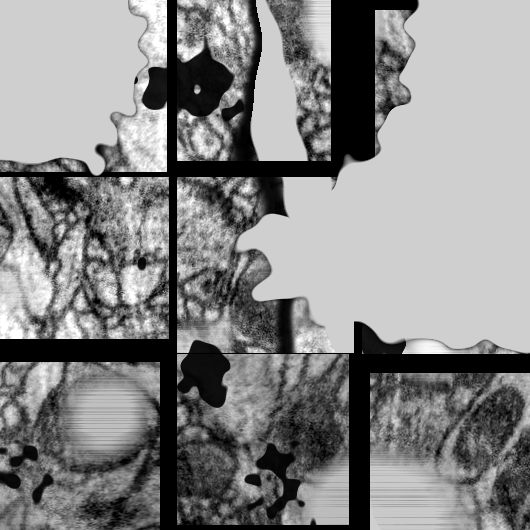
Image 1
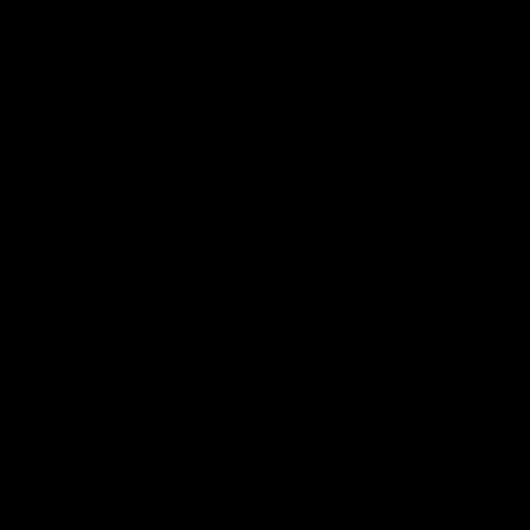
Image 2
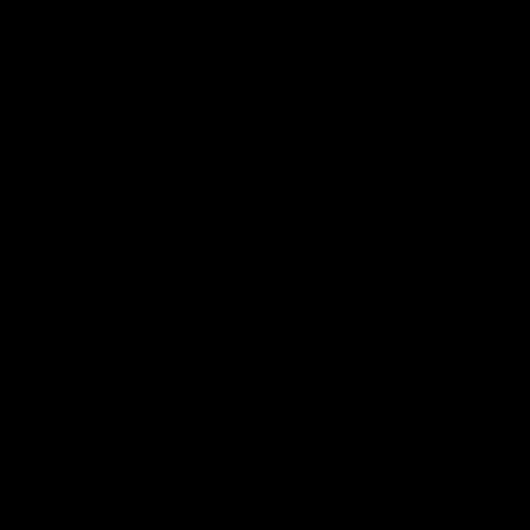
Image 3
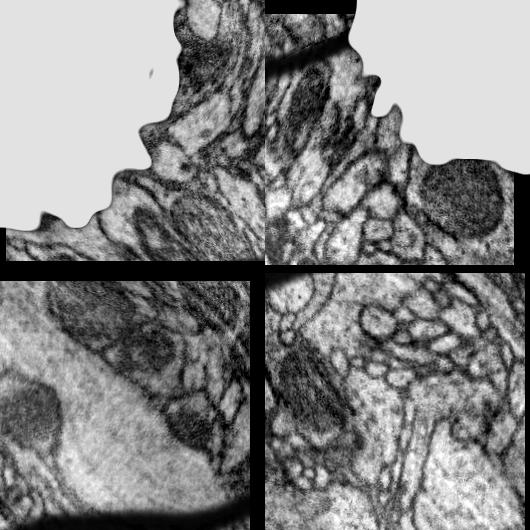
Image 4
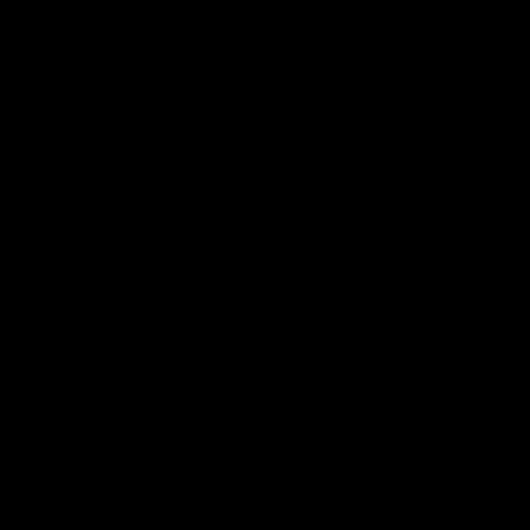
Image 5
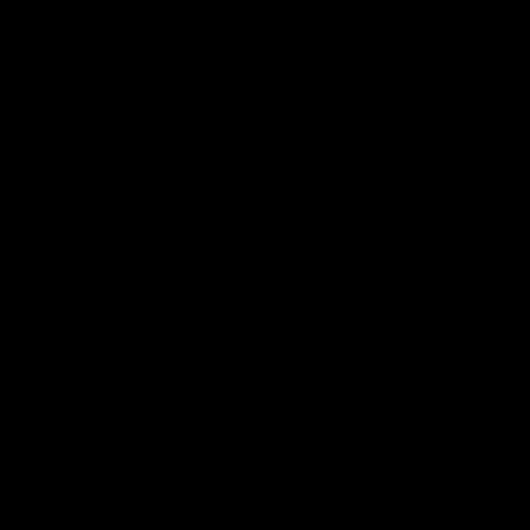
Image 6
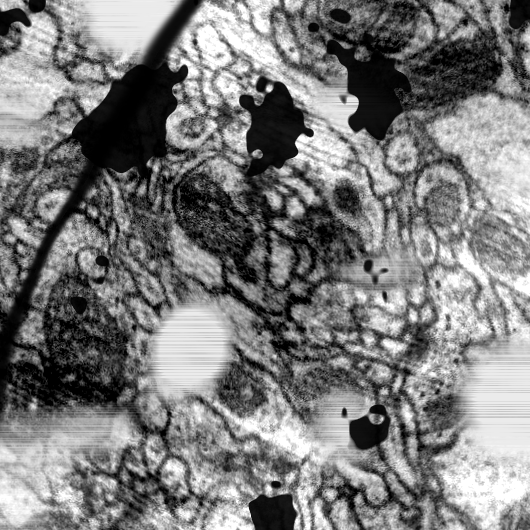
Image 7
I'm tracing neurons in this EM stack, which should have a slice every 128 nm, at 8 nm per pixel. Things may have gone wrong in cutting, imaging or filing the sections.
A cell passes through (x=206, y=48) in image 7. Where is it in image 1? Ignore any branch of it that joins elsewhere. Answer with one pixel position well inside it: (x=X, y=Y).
(x=140, y=283)

